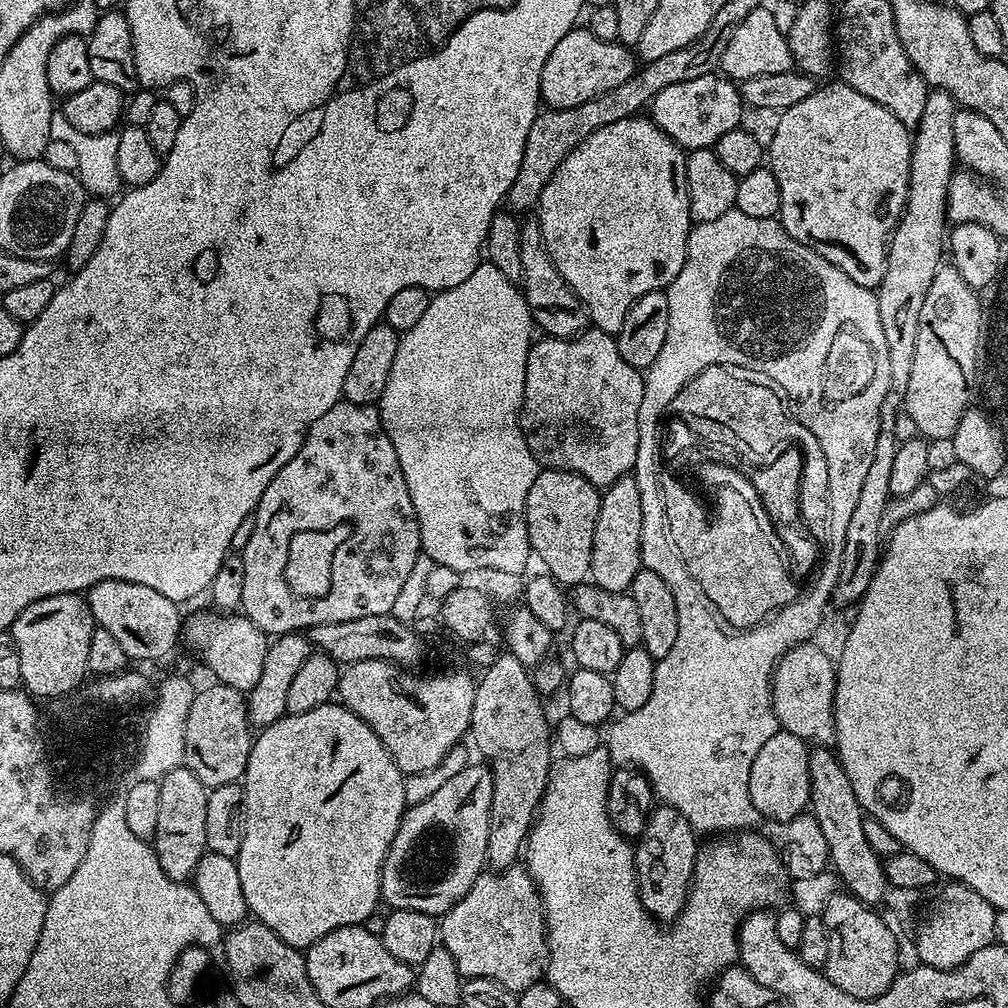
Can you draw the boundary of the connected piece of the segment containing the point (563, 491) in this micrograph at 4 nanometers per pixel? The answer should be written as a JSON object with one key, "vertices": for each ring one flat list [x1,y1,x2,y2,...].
{"vertices":[[544,468,537,471,534,486,526,494,524,517,528,546,544,563,543,571,561,586,585,583,590,576,594,526,598,522,601,489,573,472]]}

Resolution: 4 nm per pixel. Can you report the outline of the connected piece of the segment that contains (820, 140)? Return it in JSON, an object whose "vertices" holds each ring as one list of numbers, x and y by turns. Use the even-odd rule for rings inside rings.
{"vertices":[[835,83,817,87,810,98,802,98,779,113,772,141,766,144,766,164,782,190,778,219,788,236,822,254,842,274,850,274,858,286,875,290,886,274,888,241,908,201,912,136,886,106,870,102,866,94,858,94,849,84]]}

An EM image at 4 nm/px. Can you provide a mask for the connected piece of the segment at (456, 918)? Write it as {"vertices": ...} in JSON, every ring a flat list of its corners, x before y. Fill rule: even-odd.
{"vertices":[[527,867,485,870,438,924,442,947,454,954,464,978,490,978,517,994,541,983,548,970,544,904]]}

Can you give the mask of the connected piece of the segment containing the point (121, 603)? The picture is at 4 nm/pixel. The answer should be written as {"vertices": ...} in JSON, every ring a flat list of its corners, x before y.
{"vertices":[[103,580,88,589,86,599,93,621,122,645,129,661,160,660,170,655,176,639,181,639,181,605,158,594,158,590,150,590,150,586,138,586,121,580]]}

